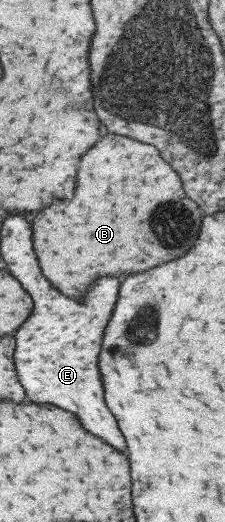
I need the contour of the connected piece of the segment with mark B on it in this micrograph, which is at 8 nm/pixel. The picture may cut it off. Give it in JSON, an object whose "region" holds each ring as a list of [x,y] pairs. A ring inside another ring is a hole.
{"region":[[[105,134],[99,138],[95,148],[87,150],[83,164],[79,164],[79,184],[75,184],[75,196],[69,200],[55,200],[55,204],[41,210],[35,218],[35,250],[39,252],[41,268],[47,280],[51,280],[59,292],[67,292],[67,296],[77,300],[85,294],[87,284],[95,278],[143,272],[155,264],[175,260],[175,256],[187,252],[191,240],[195,240],[199,224],[201,210],[185,198],[177,174],[161,160],[153,146],[135,142],[131,138]],[[159,204],[161,226],[155,226]]]}

